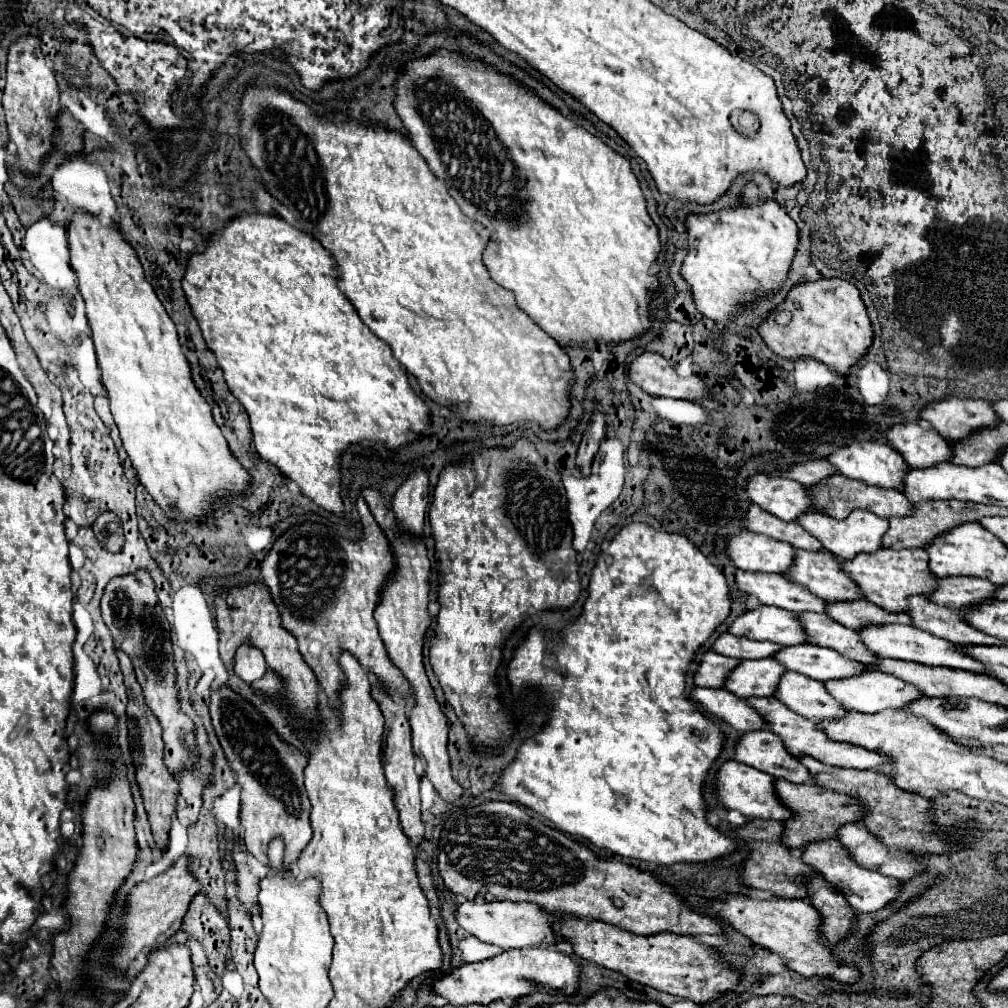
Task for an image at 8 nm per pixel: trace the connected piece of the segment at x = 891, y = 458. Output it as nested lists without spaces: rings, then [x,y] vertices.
[[[854,442],[850,446],[840,446],[826,460],[840,474],[882,488],[896,488],[896,484],[900,484],[900,472],[908,468],[904,460],[900,460],[900,454],[884,442]]]

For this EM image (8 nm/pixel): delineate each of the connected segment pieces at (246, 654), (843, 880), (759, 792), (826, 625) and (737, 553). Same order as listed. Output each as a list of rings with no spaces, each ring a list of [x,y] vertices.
[[[242,644],[236,650],[236,656],[232,660],[232,672],[248,684],[252,684],[254,680],[264,678],[266,660],[264,660],[262,650],[254,648],[252,644]]]
[[[814,840],[802,848],[802,862],[816,870],[822,878],[826,878],[832,886],[842,890],[842,896],[846,898],[848,904],[852,904],[854,910],[858,912],[874,912],[886,906],[890,900],[896,898],[896,886],[898,882],[894,878],[886,878],[874,870],[866,870],[858,866],[854,860],[850,860],[848,852],[840,848],[836,840]]]
[[[728,760],[720,766],[720,770],[716,772],[716,798],[718,804],[728,808],[728,810],[738,810],[748,818],[772,818],[772,820],[784,820],[784,816],[788,816],[788,812],[784,812],[784,806],[780,804],[780,800],[776,800],[776,796],[772,796],[772,780],[768,774]]]
[[[800,612],[798,614],[800,624],[804,628],[804,634],[808,636],[808,644],[826,646],[842,656],[848,656],[850,660],[860,660],[862,664],[874,664],[876,656],[860,644],[860,638],[854,630],[844,628],[840,622],[828,618],[826,614],[816,612]]]
[[[742,530],[726,540],[726,554],[740,570],[784,572],[794,558],[794,548],[780,540]]]

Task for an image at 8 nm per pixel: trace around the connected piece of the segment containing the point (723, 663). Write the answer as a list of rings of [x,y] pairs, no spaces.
[[[708,650],[708,652],[704,652],[704,656],[702,656],[700,664],[698,664],[698,670],[692,676],[694,686],[722,688],[724,678],[736,666],[738,666],[738,660],[732,660],[728,656],[722,656],[722,654],[716,654],[716,652]]]

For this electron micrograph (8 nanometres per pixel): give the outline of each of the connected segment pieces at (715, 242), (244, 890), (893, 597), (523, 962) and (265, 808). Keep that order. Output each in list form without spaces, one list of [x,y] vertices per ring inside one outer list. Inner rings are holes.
[[[746,182],[744,192],[740,196],[740,202],[736,206],[724,208],[724,216],[710,212],[710,214],[688,214],[686,224],[686,242],[688,252],[682,262],[680,274],[686,280],[686,284],[692,290],[692,298],[696,308],[710,320],[728,324],[730,318],[736,312],[738,304],[750,302],[756,294],[766,294],[776,288],[786,278],[786,272],[790,268],[792,256],[798,246],[798,228],[792,222],[792,218],[782,210],[782,206],[770,198],[760,198],[760,188],[756,182]]]
[[[238,844],[238,848],[234,850],[232,858],[234,858],[236,870],[238,870],[238,886],[240,886],[238,898],[244,902],[246,910],[248,910],[250,914],[254,914],[256,904],[258,904],[258,898],[256,898],[256,896],[258,896],[258,890],[260,890],[260,888],[258,888],[260,878],[256,878],[254,874],[250,874],[248,864],[246,864],[246,854],[244,854],[244,850],[242,850],[240,844]]]
[[[882,548],[878,552],[860,552],[852,560],[844,560],[834,556],[846,576],[850,576],[856,584],[860,584],[860,592],[864,600],[874,602],[876,606],[888,612],[906,612],[908,610],[908,596],[910,594],[926,594],[932,592],[934,574],[928,568],[928,556],[922,548],[908,548],[908,550],[888,550]]]
[[[516,948],[506,950],[494,958],[462,964],[452,970],[452,974],[442,976],[434,982],[434,992],[442,996],[452,1006],[462,1004],[490,1004],[494,1000],[516,1000],[524,994],[536,990],[536,986],[544,988],[570,988],[570,994],[576,992],[578,982],[578,966],[564,954],[550,948]]]
[[[228,684],[210,690],[210,718],[226,754],[226,760],[236,774],[236,782],[242,786],[242,840],[246,848],[262,862],[268,862],[266,848],[274,836],[282,836],[286,844],[284,862],[294,862],[312,838],[310,828],[310,802],[304,790],[304,754],[290,742],[284,742],[280,734],[270,726],[262,712],[236,694]]]

